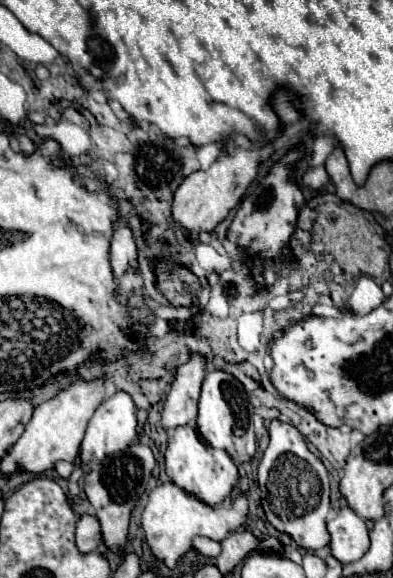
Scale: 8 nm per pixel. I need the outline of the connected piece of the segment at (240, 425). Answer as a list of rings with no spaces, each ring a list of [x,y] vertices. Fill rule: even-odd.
[[[223,370],[207,372],[201,386],[197,430],[213,448],[223,448],[233,460],[239,460],[239,462],[249,462],[257,452],[257,438],[253,432],[249,410],[251,410],[251,404],[249,404],[247,392],[235,376]]]

